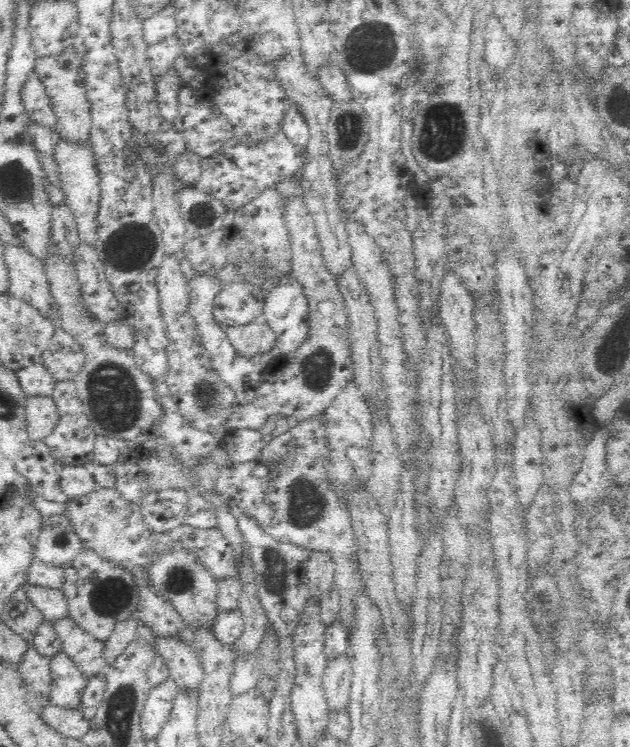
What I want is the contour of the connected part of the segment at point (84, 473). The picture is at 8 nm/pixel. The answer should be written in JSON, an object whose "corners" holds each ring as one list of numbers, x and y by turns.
{"corners":[[61,466,61,492,66,500,81,498,96,491,93,474,83,466]]}

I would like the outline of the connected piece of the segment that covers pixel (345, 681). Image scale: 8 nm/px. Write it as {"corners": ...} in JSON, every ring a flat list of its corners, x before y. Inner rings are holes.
{"corners":[[346,655,327,660,322,686,330,710,346,710,350,702,350,678,353,668]]}

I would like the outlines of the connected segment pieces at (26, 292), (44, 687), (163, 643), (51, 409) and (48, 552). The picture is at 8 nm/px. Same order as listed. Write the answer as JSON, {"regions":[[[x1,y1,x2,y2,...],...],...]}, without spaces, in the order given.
{"regions":[[[8,246,5,250,8,266,8,293,30,303,48,318,48,308,54,304,42,264,22,246]],[[32,645,18,664,23,682,36,694,42,696,49,696,52,690,50,661,50,659,40,655,36,651,36,647]],[[156,637,155,646,158,656,166,661,169,677,180,690,199,690,204,669,198,664,198,655,181,638]],[[29,396,26,404,27,433,30,442,50,436,59,421,56,403,51,396]],[[46,508,35,550,35,560,63,567,75,560,84,544,71,527,69,519,59,508]]]}

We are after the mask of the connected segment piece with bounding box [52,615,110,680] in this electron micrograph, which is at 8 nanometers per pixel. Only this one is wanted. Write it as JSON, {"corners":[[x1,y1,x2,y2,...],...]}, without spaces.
{"corners":[[69,615,52,621,54,630,62,640,62,651,74,659,84,677,98,676,100,671,108,671,104,656,105,645,82,630]]}

